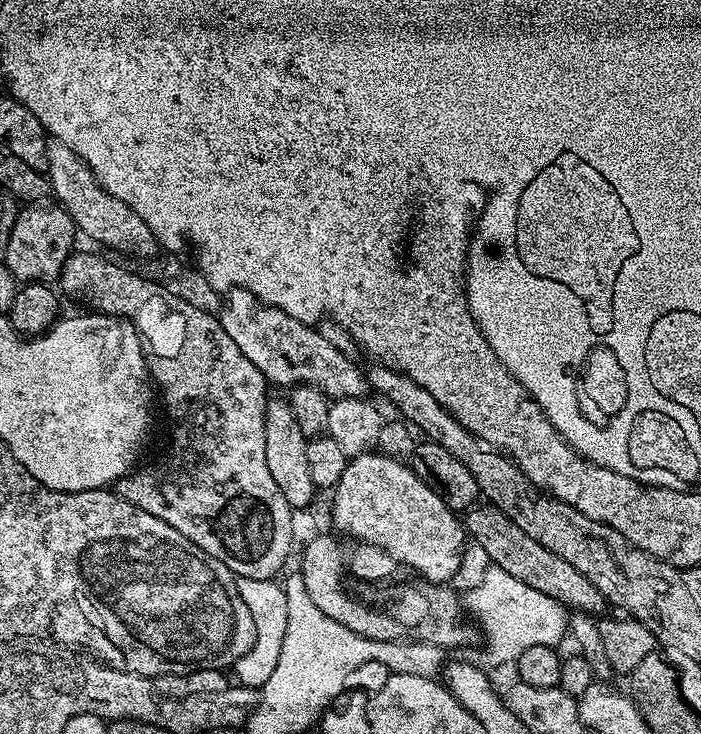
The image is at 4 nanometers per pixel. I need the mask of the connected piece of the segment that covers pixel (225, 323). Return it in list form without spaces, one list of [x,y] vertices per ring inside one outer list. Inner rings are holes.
[[[231,288],[223,293],[222,300],[224,305],[218,311],[222,330],[226,330],[226,334],[234,338],[238,350],[242,350],[242,354],[246,354],[246,358],[262,370],[269,385],[314,386],[332,400],[369,395],[370,385],[365,369],[360,369],[346,353],[339,352],[319,332],[319,327],[303,324],[298,322],[298,318],[290,318],[290,314],[282,314],[282,310],[261,304],[254,294],[250,294],[250,290]]]

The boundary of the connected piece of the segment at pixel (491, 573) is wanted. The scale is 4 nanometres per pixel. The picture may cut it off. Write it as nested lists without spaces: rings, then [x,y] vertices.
[[[488,566],[484,577],[468,593],[463,593],[462,604],[467,615],[480,623],[484,640],[488,643],[488,656],[496,664],[511,665],[522,650],[530,646],[559,645],[559,640],[570,628],[569,609],[495,566]]]

